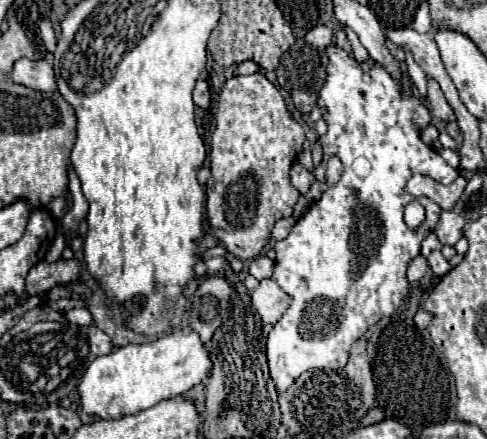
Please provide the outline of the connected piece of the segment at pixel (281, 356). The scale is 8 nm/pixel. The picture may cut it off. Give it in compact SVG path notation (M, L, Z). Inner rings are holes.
M330 45L326 47L328 65L326 65L326 83L320 89L316 107L326 109L324 121L328 131L320 137L324 159L314 169L316 181L326 181L326 161L330 155L338 155L344 163L342 179L326 189L318 201L310 205L306 215L302 215L292 227L290 235L274 245L276 249L276 265L272 279L290 295L292 303L284 311L282 319L272 327L266 337L266 357L270 367L270 377L276 383L276 389L286 391L294 379L298 379L304 371L310 369L342 369L348 363L350 345L360 339L368 327L372 327L382 317L390 317L400 303L406 299L410 291L410 281L406 279L408 263L420 255L420 243L426 235L430 235L438 223L440 207L428 199L420 197L420 203L426 209L426 221L418 229L410 229L404 223L404 207L410 203L410 195L404 191L406 181L414 173L422 173L432 177L438 183L452 183L458 177L458 171L452 169L438 151L430 149L422 139L422 129L430 123L432 115L426 103L414 95L404 95L398 79L394 79L388 71L382 71L378 63L374 63L368 75L362 73L360 65L350 59L350 55ZM328 301L336 303L338 325L328 333Z

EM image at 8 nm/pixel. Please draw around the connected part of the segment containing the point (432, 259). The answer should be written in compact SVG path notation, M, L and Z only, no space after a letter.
M432 251L430 257L428 257L428 263L430 263L432 271L434 271L438 277L442 277L442 275L446 275L446 273L450 271L450 265L448 265L448 261L444 259L444 255L442 255L440 251Z

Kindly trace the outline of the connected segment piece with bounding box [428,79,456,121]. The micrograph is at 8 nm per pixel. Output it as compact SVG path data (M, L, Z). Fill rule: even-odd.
M428 79L428 101L430 101L430 109L432 109L434 117L438 117L442 121L456 121L452 107L448 105L446 97L442 95L438 81L434 81L434 79Z

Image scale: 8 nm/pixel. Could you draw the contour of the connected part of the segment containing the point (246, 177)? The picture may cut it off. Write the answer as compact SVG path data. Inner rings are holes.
M252 73L244 77L230 77L218 99L216 131L210 145L210 179L206 183L206 211L208 211L208 235L212 235L228 253L240 259L252 259L268 245L274 223L292 215L300 197L298 189L290 185L288 171L298 159L304 143L304 129L286 109L280 91L264 77L264 73Z

